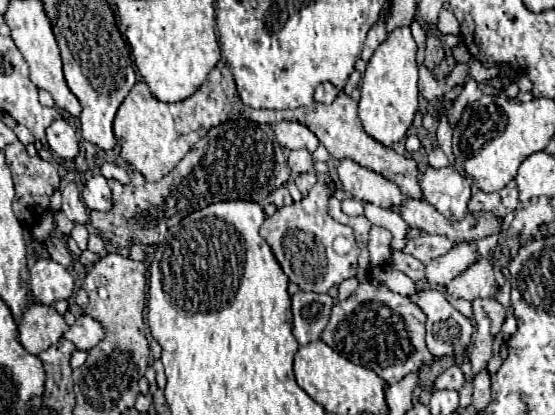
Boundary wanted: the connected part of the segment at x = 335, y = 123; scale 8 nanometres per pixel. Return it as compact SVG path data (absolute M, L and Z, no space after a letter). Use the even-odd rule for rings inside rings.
M339 93L337 99L329 105L325 103L311 103L309 107L299 107L295 111L285 111L285 119L289 121L297 121L307 125L319 139L321 145L325 145L325 149L329 151L329 155L337 161L341 159L351 159L355 163L359 163L361 167L367 167L379 175L383 175L385 179L397 183L401 187L401 191L411 197L411 199L421 199L421 187L417 183L417 163L409 157L403 157L399 153L395 153L391 147L385 147L381 143L377 143L375 139L371 139L357 117L357 101L347 95L347 93Z

